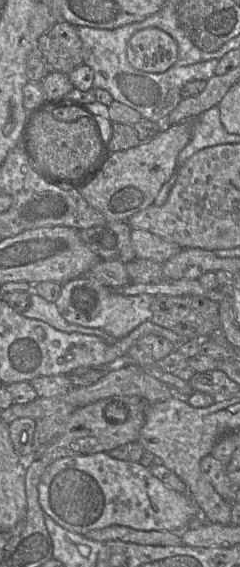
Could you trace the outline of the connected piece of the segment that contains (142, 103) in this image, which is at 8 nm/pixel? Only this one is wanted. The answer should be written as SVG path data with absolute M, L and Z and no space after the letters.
M144 21L116 29L76 27L82 41L83 64L94 72L93 88L108 91L115 101L121 102L141 114L147 120L162 123L181 101L182 88L190 81L208 81L215 75L218 59L210 59L188 66L174 64L163 73L148 73L134 68L127 58L127 44L137 32L146 29Z

